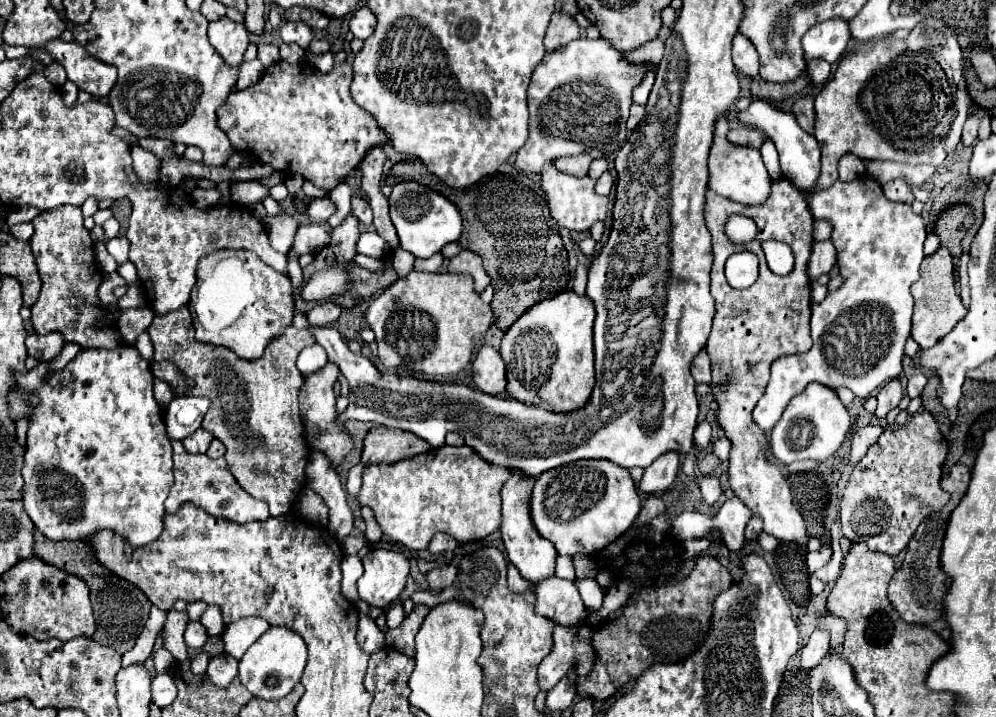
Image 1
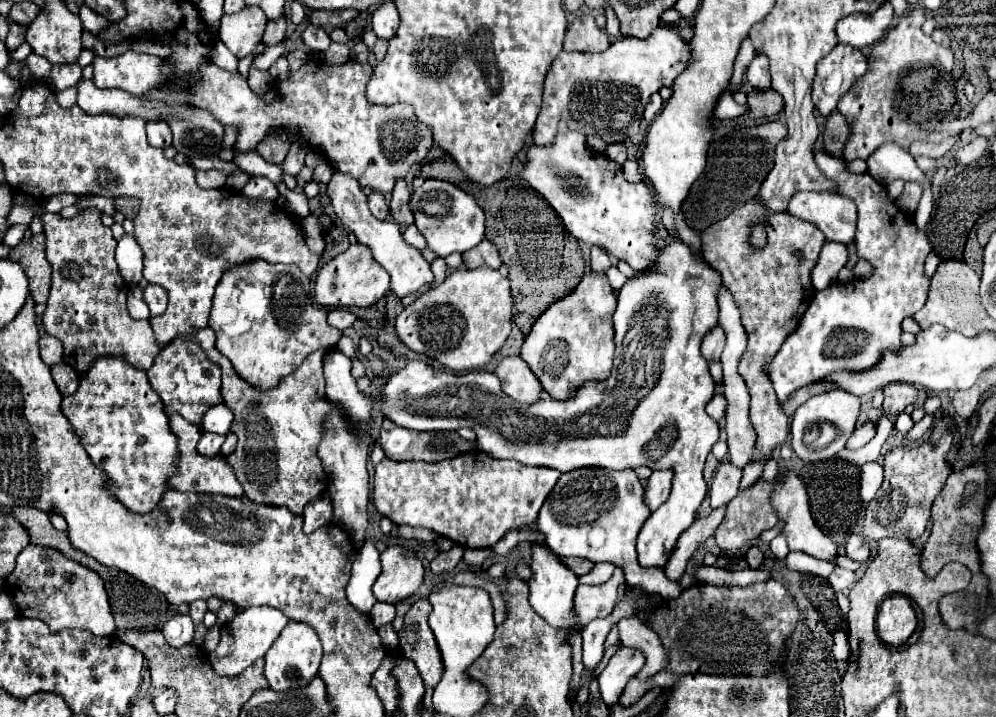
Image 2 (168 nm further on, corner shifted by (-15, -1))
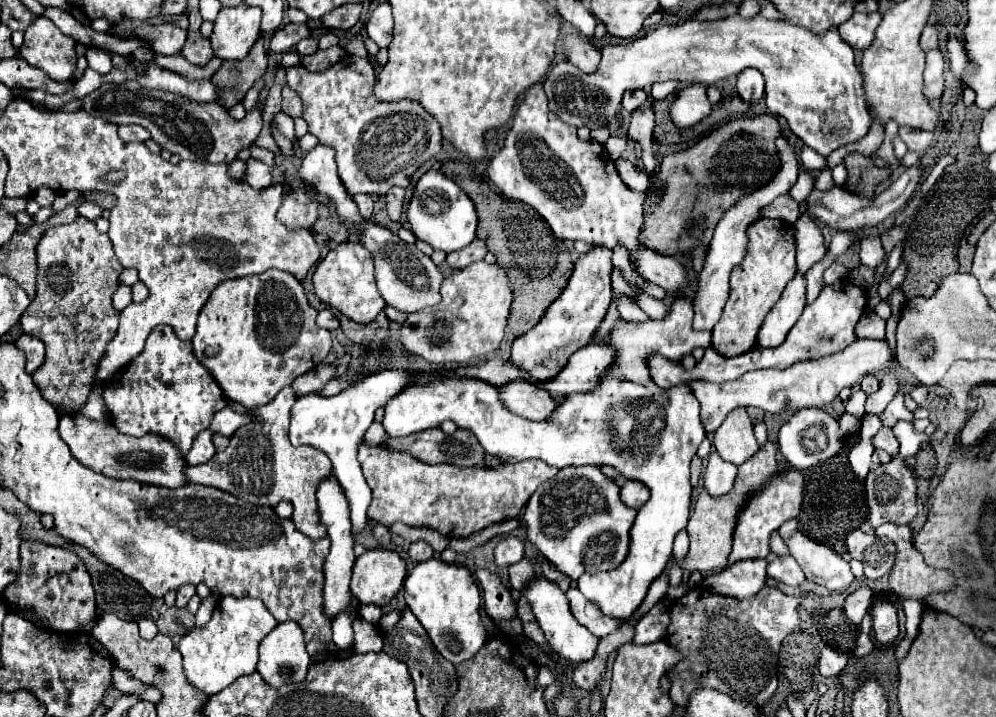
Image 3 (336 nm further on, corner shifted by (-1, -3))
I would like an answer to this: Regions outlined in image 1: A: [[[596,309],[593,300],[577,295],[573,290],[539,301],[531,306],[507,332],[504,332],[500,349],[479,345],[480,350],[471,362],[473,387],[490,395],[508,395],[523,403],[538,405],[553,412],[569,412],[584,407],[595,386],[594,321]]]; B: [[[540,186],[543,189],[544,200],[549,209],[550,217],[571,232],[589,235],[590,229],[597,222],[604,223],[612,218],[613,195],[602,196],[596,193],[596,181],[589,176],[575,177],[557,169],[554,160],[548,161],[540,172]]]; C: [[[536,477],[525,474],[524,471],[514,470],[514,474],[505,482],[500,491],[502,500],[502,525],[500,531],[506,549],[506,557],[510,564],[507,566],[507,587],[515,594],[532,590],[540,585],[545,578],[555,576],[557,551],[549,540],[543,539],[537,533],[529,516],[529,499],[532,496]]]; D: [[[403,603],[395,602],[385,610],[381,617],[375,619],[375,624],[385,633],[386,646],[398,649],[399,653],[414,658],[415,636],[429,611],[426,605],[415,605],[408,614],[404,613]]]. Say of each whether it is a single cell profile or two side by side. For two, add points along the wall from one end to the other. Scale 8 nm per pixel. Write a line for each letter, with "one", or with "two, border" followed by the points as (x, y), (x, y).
A: two, border (498, 350), (505, 364), (506, 394)
B: one
C: two, border (510, 564), (521, 575), (533, 586)
D: two, border (384, 613), (384, 623), (388, 628), (397, 626), (406, 614)

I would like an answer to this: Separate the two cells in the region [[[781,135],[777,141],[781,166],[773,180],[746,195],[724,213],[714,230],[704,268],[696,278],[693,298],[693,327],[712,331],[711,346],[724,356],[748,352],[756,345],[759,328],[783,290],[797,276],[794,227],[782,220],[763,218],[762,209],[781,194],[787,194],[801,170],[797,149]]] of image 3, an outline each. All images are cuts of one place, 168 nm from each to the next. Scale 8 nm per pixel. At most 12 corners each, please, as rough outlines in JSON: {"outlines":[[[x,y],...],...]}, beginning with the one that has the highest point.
{"outlines":[[[777,141],[773,180],[718,222],[693,286],[694,330],[712,331],[730,274],[747,252],[747,228],[798,179],[797,149]],[[761,217],[730,274],[711,346],[756,345],[797,276],[792,224]]]}

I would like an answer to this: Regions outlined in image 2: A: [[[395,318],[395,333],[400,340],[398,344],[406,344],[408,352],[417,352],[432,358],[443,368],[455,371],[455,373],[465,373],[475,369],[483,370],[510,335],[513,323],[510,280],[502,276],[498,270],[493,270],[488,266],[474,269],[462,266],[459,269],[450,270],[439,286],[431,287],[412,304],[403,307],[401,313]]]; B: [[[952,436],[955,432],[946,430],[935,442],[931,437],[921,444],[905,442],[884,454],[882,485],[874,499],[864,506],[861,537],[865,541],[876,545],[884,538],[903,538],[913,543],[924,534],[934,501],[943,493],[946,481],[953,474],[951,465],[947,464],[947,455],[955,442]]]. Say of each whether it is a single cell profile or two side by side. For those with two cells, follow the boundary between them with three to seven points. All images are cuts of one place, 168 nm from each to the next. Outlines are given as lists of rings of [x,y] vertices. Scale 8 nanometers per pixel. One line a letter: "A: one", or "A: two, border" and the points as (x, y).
A: one
B: one

